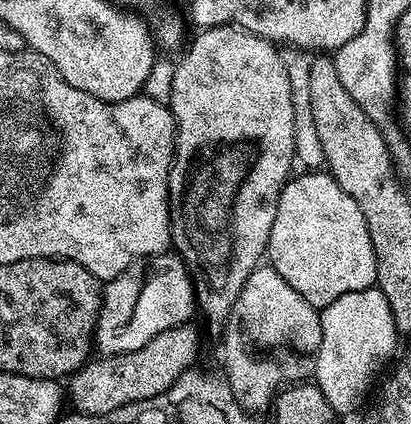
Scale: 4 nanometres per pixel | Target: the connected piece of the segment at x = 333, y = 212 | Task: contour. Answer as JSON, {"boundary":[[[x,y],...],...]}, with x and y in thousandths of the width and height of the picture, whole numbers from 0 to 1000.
{"boundary":[[[737,406],[689,441],[645,608],[769,726],[796,724],[842,691],[915,672],[917,613],[888,509],[878,509],[869,472],[796,406]]]}

